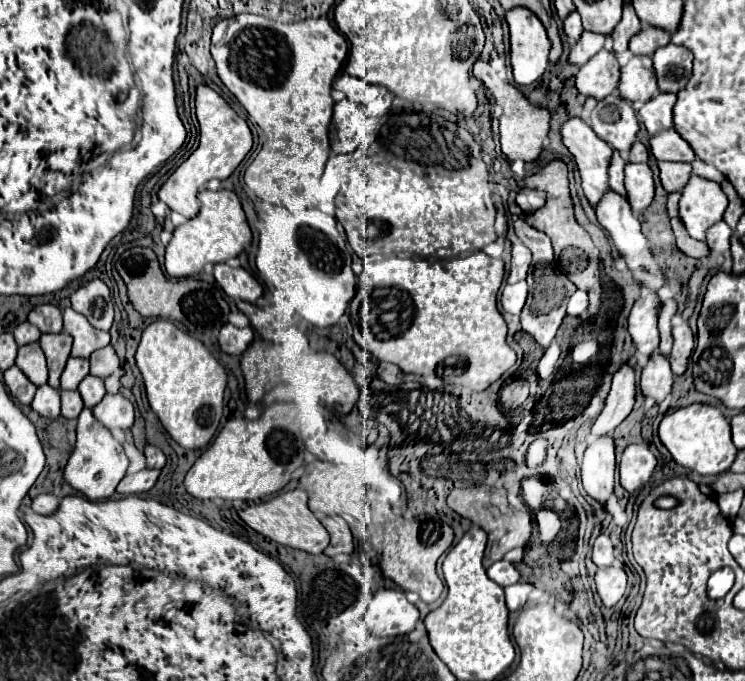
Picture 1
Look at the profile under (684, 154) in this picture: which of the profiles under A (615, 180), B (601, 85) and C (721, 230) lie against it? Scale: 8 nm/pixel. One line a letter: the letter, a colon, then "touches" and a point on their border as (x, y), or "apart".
A: apart
B: apart
C: apart

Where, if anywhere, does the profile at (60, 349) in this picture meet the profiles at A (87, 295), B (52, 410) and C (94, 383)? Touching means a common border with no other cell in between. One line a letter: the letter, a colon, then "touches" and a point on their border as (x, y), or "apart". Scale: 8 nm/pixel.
A: apart
B: touches (52, 387)
C: apart

